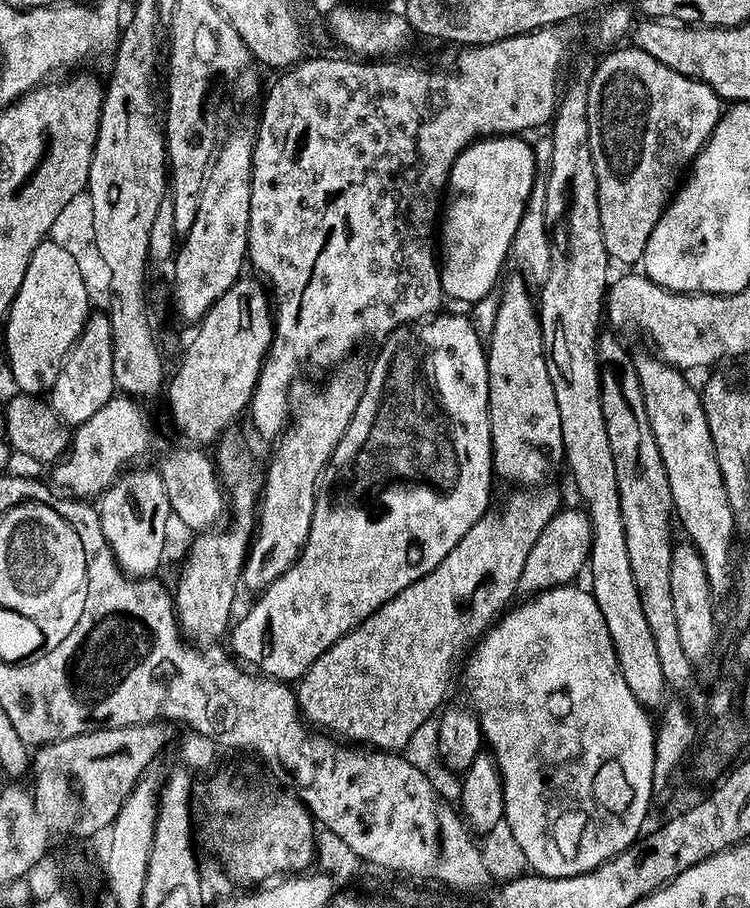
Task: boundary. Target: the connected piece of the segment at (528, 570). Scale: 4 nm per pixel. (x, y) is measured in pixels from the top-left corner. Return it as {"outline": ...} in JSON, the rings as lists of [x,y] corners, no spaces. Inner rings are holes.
{"outline":[[[568,506],[557,511],[540,536],[530,545],[524,573],[520,576],[519,587],[543,590],[555,588],[557,584],[570,584],[580,571],[585,571],[592,550],[592,521],[587,511]],[[580,511],[580,512],[579,512]]]}

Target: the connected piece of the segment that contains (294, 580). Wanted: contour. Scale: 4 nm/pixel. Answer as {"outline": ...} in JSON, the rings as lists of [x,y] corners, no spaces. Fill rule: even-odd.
{"outline":[[[436,314],[427,322],[413,322],[403,328],[397,328],[387,340],[383,341],[382,348],[384,352],[380,353],[376,362],[372,366],[372,373],[368,376],[368,381],[365,382],[364,388],[360,392],[360,401],[354,410],[352,420],[348,423],[348,428],[344,431],[344,437],[338,442],[338,446],[332,451],[332,458],[328,461],[323,473],[322,483],[319,485],[316,494],[316,504],[312,507],[312,521],[310,522],[310,534],[308,539],[304,541],[304,547],[300,549],[300,559],[285,570],[278,579],[271,584],[269,588],[265,588],[263,592],[259,593],[256,605],[241,618],[240,621],[235,621],[234,627],[231,629],[230,637],[232,636],[232,648],[245,660],[245,665],[251,666],[253,669],[259,670],[265,676],[270,676],[276,680],[285,682],[299,681],[310,665],[316,663],[316,660],[326,649],[334,646],[334,642],[338,642],[348,632],[354,631],[359,624],[364,623],[366,618],[376,615],[380,608],[386,602],[393,600],[398,594],[402,594],[402,590],[406,590],[406,586],[410,586],[414,582],[418,582],[426,574],[430,574],[430,570],[434,570],[442,562],[442,558],[446,558],[446,554],[450,554],[450,550],[454,550],[454,546],[458,546],[458,542],[462,542],[462,538],[476,523],[484,517],[489,511],[488,499],[492,496],[492,480],[494,481],[494,469],[492,466],[492,431],[490,430],[490,422],[488,421],[488,357],[486,355],[486,344],[482,339],[480,341],[481,333],[471,319],[464,316],[444,316],[445,314]]]}

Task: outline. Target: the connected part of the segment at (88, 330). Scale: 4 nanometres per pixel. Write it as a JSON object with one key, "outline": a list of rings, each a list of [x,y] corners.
{"outline":[[[93,311],[84,324],[76,345],[60,365],[60,373],[50,389],[50,403],[57,416],[68,426],[85,424],[102,406],[106,406],[117,391],[112,353],[112,317]]]}

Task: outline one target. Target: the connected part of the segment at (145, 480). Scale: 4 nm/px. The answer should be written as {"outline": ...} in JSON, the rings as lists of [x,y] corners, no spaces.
{"outline":[[[155,467],[134,468],[125,471],[99,497],[98,511],[102,534],[106,534],[106,542],[116,555],[116,563],[133,577],[148,578],[155,573],[152,571],[164,556],[164,539],[168,536],[168,520],[173,513],[159,471]]]}

